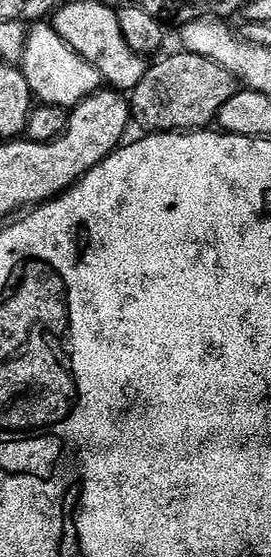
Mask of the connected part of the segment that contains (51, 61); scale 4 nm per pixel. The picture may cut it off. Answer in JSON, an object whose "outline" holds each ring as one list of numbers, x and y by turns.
{"outline":[[48,24,35,25,27,33,26,45,20,55,20,69,31,95,43,106,73,108,95,93,100,82,97,70,71,50]]}

